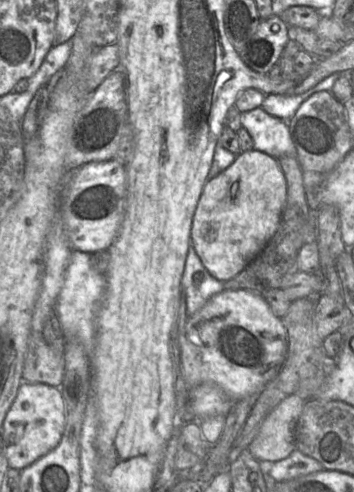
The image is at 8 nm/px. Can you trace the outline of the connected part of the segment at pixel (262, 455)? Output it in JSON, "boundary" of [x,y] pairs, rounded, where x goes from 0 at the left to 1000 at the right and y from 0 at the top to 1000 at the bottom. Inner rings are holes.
{"boundary":[[[822,801],[757,839],[698,909],[723,935],[780,939],[836,911],[831,874],[864,815]]]}

